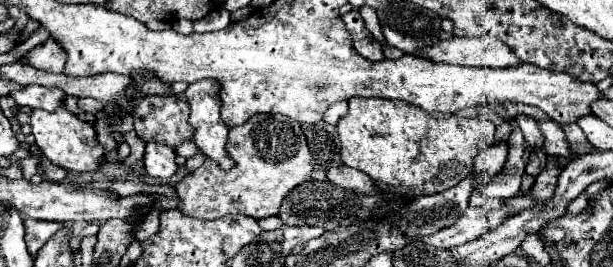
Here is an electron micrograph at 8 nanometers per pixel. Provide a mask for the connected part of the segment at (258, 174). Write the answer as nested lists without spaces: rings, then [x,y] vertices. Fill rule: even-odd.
[[[266,113],[266,115],[254,115],[250,121],[246,121],[240,127],[232,127],[228,133],[228,143],[226,143],[228,155],[236,161],[234,169],[230,171],[220,171],[218,165],[210,159],[204,161],[202,167],[194,171],[194,175],[184,177],[178,185],[178,207],[182,213],[196,217],[196,219],[218,219],[230,213],[242,213],[254,219],[264,219],[270,215],[276,215],[280,209],[282,199],[300,183],[304,183],[310,177],[312,171],[312,155],[306,145],[306,137],[300,129],[298,121],[290,121],[286,115],[278,113]]]

